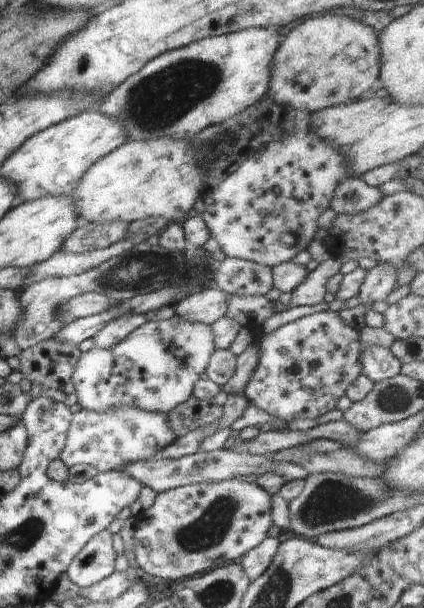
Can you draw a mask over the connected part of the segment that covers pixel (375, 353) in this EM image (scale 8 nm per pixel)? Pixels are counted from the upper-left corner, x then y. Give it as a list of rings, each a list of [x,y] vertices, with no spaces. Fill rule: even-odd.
[[[372,344],[360,353],[363,375],[371,381],[380,382],[400,373],[402,363],[389,348]]]

